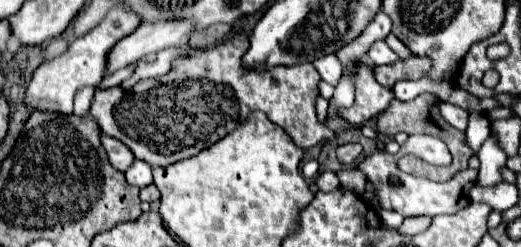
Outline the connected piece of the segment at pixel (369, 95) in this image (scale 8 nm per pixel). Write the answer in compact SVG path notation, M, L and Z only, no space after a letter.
M364 62L360 68L356 68L356 100L352 108L342 110L340 116L352 124L362 124L364 120L370 120L376 114L384 112L392 98L392 90L380 86L372 76L370 64Z

